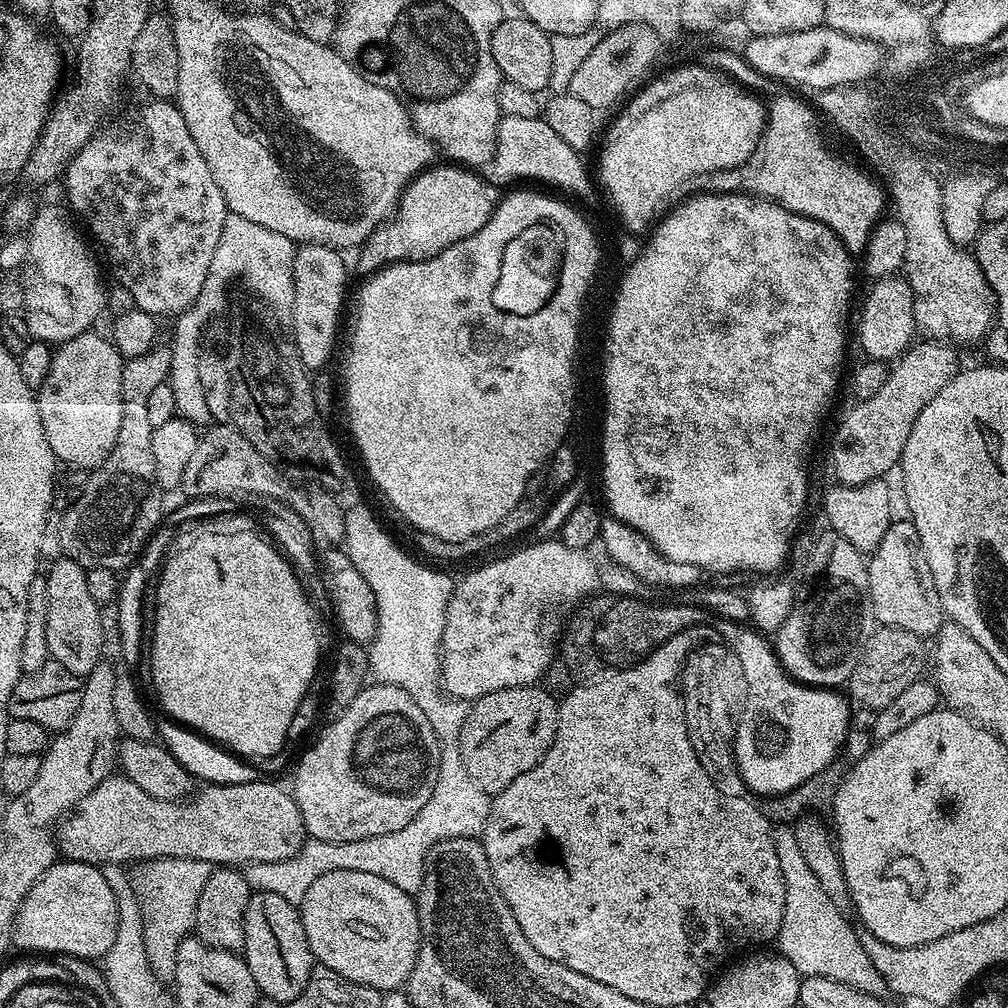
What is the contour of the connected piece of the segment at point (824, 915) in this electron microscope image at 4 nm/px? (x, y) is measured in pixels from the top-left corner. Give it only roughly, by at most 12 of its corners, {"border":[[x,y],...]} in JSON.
{"border":[[772,837],[786,882],[779,955],[801,977],[887,997],[857,929],[806,866]]}

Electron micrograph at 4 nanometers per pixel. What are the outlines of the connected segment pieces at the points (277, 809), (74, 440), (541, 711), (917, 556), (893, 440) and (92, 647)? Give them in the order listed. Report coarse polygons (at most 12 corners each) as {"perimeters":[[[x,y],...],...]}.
{"perimeters":[[[107,776],[60,821],[97,866],[294,858],[291,791],[259,778],[150,798]],[[83,332],[36,405],[52,455],[97,468],[122,426],[124,357]],[[494,690],[468,709],[462,762],[489,797],[554,742],[558,700]],[[911,519],[867,561],[872,613],[932,638],[946,622]],[[921,339],[840,420],[835,479],[884,476],[930,398],[961,371],[951,343]],[[46,569],[48,654],[70,674],[101,663],[104,620],[86,569]]]}

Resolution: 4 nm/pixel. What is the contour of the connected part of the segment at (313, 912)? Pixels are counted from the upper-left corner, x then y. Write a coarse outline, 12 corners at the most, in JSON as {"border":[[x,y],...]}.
{"border":[[330,870],[299,909],[323,967],[382,994],[420,949],[415,899]]}

